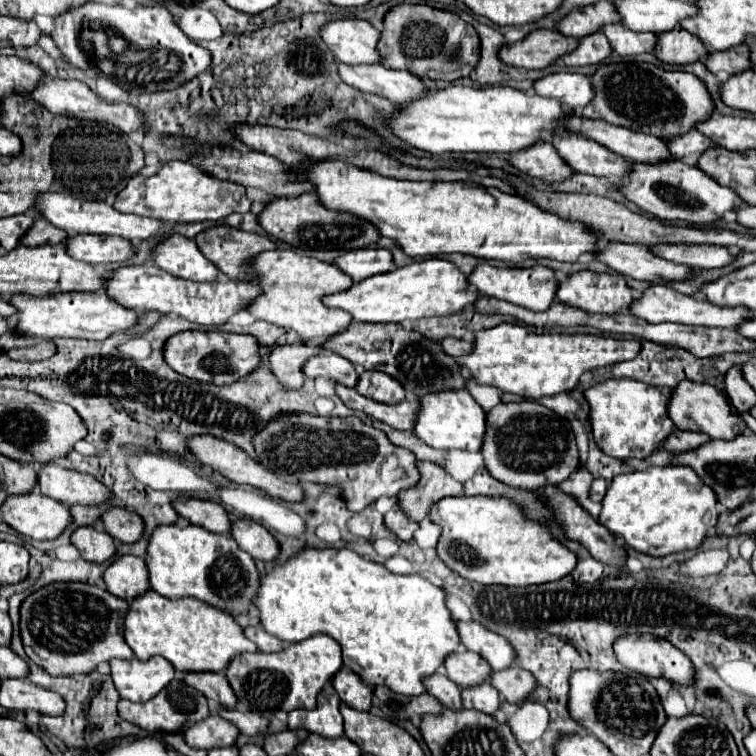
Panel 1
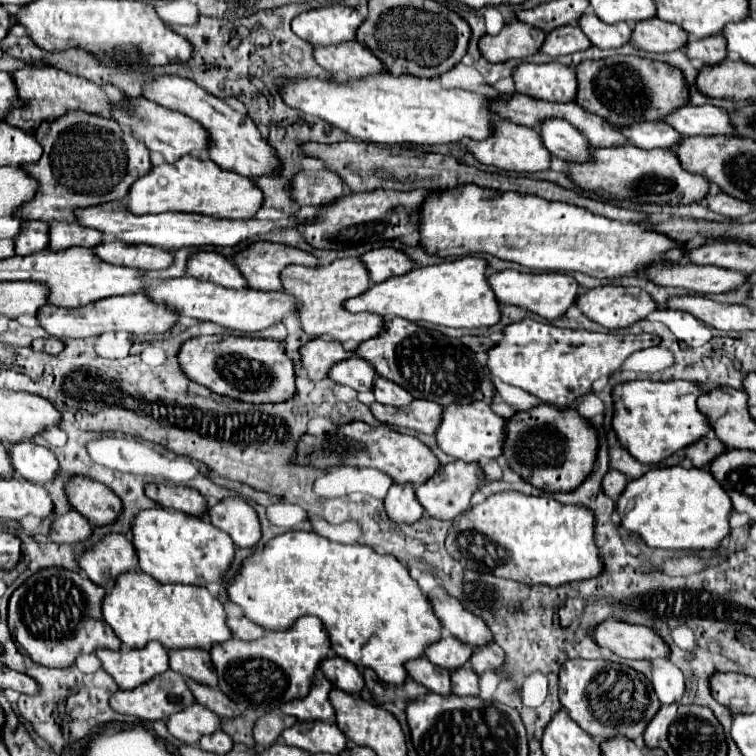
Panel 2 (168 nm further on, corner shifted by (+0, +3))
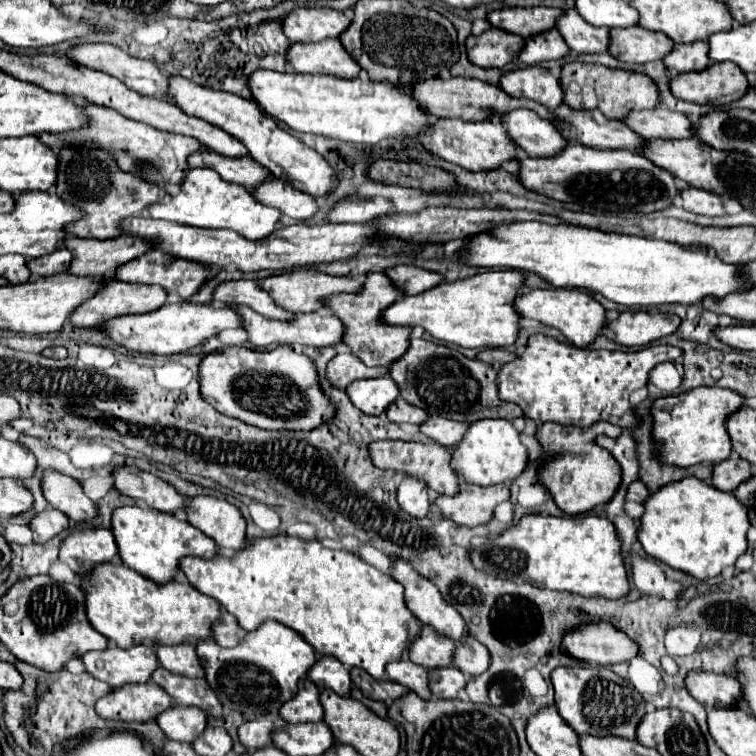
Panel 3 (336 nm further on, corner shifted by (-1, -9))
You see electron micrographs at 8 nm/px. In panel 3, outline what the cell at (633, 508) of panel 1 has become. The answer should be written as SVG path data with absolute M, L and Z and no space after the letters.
M685 478L675 484L667 484L645 502L645 514L639 518L639 542L645 552L663 564L695 576L697 580L715 578L727 566L735 566L737 558L747 550L747 530L749 530L749 512L733 494L721 492L699 478Z

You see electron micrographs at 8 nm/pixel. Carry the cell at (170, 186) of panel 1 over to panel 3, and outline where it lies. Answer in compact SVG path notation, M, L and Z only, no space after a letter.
M193 168L181 184L181 192L159 204L149 206L149 214L157 220L171 220L195 228L227 228L245 236L247 240L261 240L265 236L271 236L281 218L281 212L277 208L261 204L253 198L249 190L225 182L211 168Z

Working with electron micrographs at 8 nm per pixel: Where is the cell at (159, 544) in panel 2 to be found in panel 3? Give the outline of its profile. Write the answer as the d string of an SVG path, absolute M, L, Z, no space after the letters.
M121 506L113 510L111 532L115 536L119 558L125 566L147 576L157 584L165 584L173 578L183 556L213 558L217 546L203 532L193 528L185 518L175 514L165 514L145 506Z

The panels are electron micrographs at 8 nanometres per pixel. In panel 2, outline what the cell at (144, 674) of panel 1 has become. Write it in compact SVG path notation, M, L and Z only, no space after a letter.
M150 642L142 650L122 646L118 652L112 652L102 648L96 650L96 656L120 690L134 690L168 670L168 652L158 642Z

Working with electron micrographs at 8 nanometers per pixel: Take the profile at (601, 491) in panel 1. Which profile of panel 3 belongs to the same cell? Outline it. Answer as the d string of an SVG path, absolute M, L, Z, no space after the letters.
M637 480L637 482L633 482L633 484L629 486L629 490L627 490L627 500L633 500L633 502L645 502L647 494L651 494L651 492L647 490L647 486L645 486L641 480Z

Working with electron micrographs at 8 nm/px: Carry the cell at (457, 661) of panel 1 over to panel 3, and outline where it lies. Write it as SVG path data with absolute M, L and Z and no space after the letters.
M421 624L421 634L411 648L407 648L409 660L423 666L425 670L449 666L453 662L455 642L447 640L445 636L439 636L431 626Z

